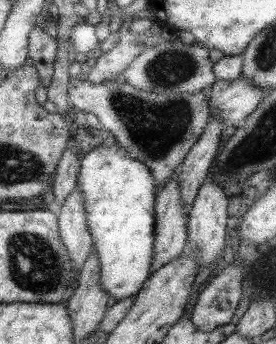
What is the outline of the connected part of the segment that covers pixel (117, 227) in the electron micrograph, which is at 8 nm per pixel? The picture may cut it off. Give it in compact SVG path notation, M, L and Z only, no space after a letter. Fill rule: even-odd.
M115 142L107 146L102 143L82 157L77 182L80 182L79 190L88 212L86 222L102 264L100 286L108 296L114 296L118 301L134 297L154 273L154 241L157 240L157 183L154 182L154 174L146 164L130 158L128 150L121 148L120 144Z

